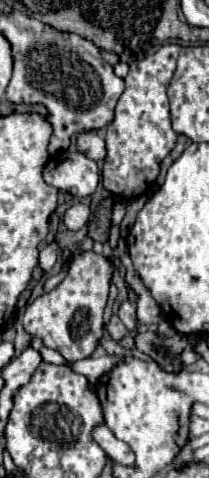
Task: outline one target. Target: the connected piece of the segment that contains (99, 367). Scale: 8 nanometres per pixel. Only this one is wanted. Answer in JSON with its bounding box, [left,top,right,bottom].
[71,354,123,384]

